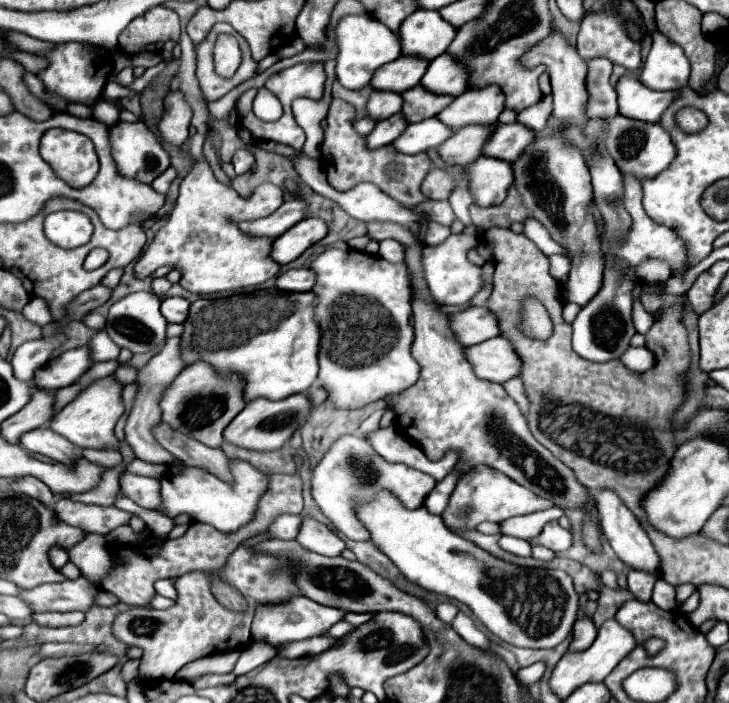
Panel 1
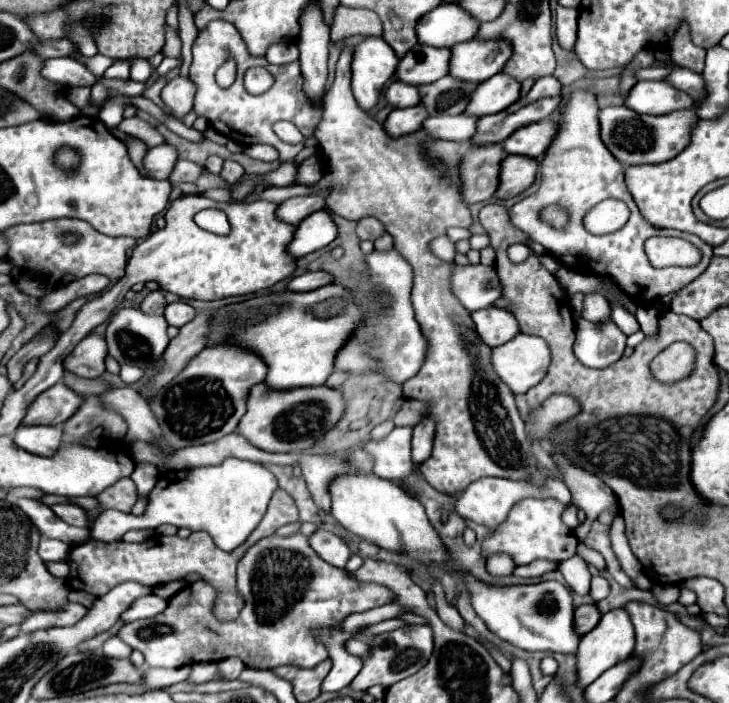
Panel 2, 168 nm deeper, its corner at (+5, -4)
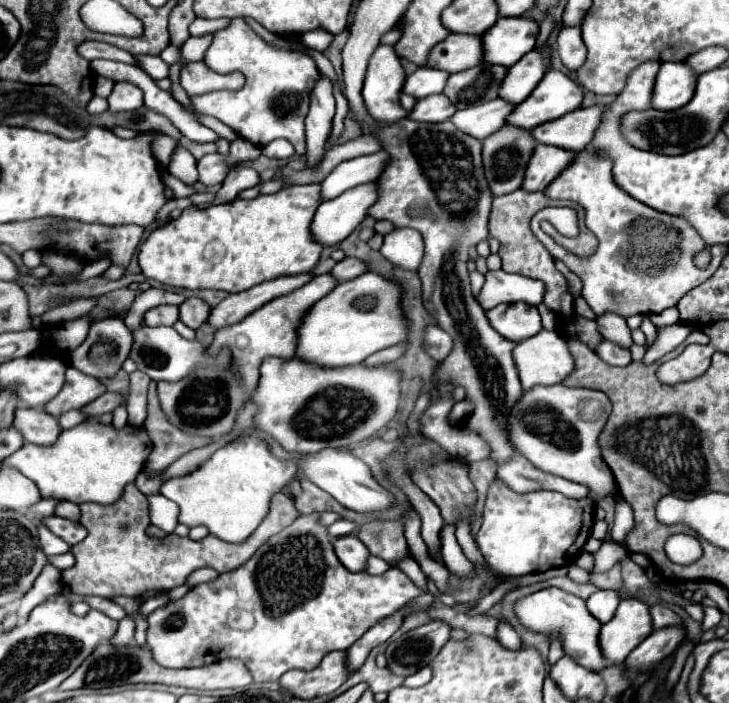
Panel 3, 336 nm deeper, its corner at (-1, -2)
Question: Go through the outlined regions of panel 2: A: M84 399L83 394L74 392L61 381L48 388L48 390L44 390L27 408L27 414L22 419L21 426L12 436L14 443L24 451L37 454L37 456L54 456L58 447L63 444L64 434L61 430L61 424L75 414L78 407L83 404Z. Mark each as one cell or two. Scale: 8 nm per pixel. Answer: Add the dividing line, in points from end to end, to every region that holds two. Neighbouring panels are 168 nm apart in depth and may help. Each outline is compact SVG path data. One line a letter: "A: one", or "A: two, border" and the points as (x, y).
A: two, border (21, 425), (39, 423), (60, 425)

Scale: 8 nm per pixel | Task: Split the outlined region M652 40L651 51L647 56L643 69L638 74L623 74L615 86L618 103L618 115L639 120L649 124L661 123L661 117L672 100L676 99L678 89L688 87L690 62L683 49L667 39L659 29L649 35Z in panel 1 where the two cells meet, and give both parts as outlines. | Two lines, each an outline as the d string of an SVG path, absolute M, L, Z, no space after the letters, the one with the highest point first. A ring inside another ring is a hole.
M657 28L649 36L653 39L653 45L643 69L638 74L635 73L636 80L650 90L656 91L678 91L681 87L688 87L690 62L683 53L683 49L667 39Z
M630 72L619 78L617 94L618 115L649 124L661 123L661 117L678 91L650 90Z

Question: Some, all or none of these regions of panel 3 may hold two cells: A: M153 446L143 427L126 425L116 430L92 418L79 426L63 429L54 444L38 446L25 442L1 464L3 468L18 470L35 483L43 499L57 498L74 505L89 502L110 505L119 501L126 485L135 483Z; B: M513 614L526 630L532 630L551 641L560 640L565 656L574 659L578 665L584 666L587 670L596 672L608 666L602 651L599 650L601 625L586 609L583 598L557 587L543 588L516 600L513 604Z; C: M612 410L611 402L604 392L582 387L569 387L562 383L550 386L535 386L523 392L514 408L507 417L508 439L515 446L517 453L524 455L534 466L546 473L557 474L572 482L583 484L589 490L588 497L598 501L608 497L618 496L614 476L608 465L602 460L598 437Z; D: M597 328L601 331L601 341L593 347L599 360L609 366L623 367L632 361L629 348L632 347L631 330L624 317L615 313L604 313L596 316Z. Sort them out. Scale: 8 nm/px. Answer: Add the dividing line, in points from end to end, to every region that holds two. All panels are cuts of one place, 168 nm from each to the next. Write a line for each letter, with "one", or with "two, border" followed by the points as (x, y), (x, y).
A: one
B: one
C: one
D: two, border (603, 338), (614, 341), (628, 349)

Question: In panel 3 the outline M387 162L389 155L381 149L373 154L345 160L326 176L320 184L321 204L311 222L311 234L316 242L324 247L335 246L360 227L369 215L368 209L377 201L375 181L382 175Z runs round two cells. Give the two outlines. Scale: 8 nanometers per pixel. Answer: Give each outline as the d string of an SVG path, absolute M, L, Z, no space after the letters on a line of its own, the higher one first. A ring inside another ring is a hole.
M381 149L340 163L320 184L321 202L334 200L355 186L375 182L382 175L387 162L389 155Z
M375 182L355 186L354 188L343 192L334 200L321 202L314 213L311 222L311 234L316 242L322 243L324 247L332 247L342 242L354 229L358 229L365 218L369 215L368 209L377 201L377 186Z

